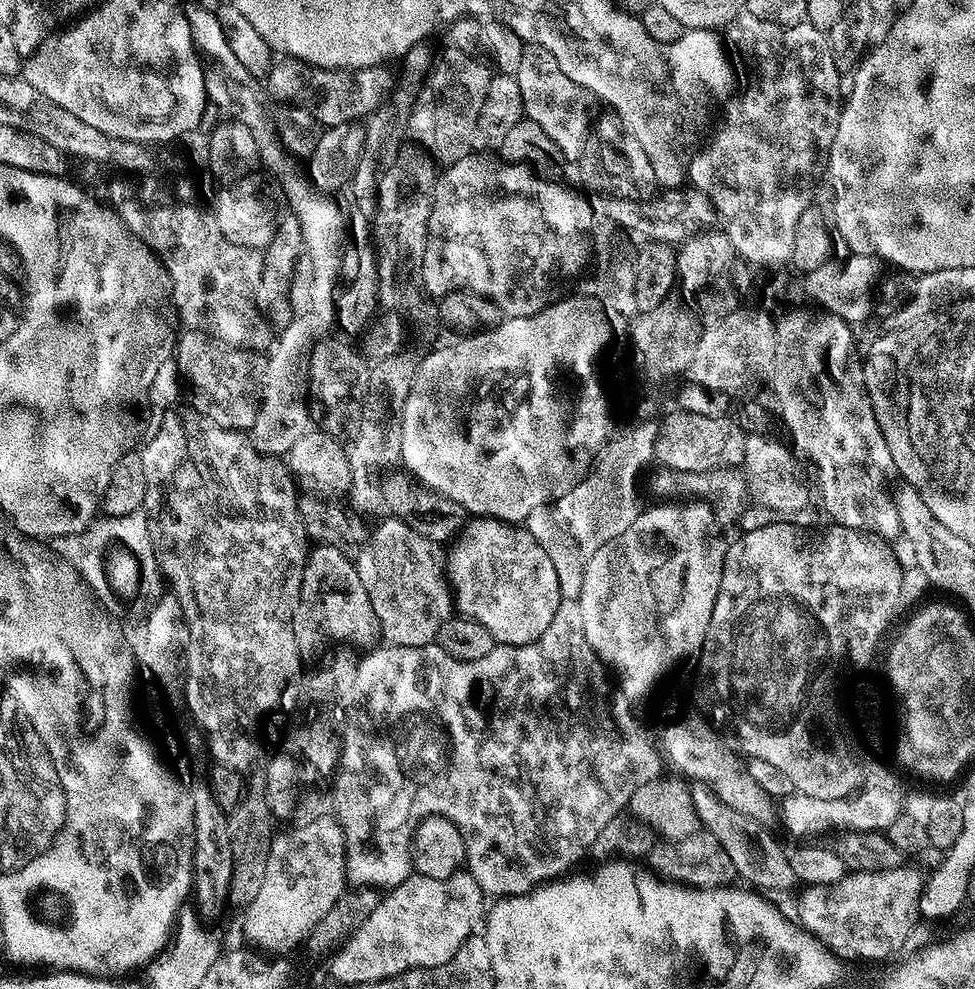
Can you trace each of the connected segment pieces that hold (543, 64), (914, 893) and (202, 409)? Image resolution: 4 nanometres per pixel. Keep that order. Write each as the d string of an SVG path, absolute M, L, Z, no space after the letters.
M535 46L525 47L522 62L515 76L518 90L522 90L525 117L542 128L565 161L579 161L590 143L588 136L588 104L584 89L570 82L554 62L554 54Z
M891 868L888 872L849 871L829 888L805 887L795 919L799 927L816 937L829 953L832 951L844 960L884 962L903 946L921 892L922 884L916 881L915 870L907 868Z
M184 330L177 335L174 359L183 391L186 393L187 407L202 414L210 423L220 428L229 428L233 432L251 430L260 409L260 391L266 378L268 356L264 352L252 352L248 348L241 348L239 344L227 344L209 332Z

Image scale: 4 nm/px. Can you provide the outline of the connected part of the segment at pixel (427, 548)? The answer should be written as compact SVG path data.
M387 518L376 529L372 532L372 537L365 542L364 545L360 548L360 553L357 556L354 556L354 563L356 569L358 570L358 578L362 580L362 587L366 590L366 594L370 598L370 606L372 607L372 618L375 624L375 627L380 628L380 632L385 636L387 643L394 648L421 648L427 644L433 643L439 637L440 627L442 627L446 621L453 615L454 612L454 593L450 587L450 581L446 575L445 569L442 567L441 561L440 564L436 561L436 556L434 553L433 545L429 544L423 536L419 536L415 530L411 528L407 522L404 520L398 520L395 518Z

